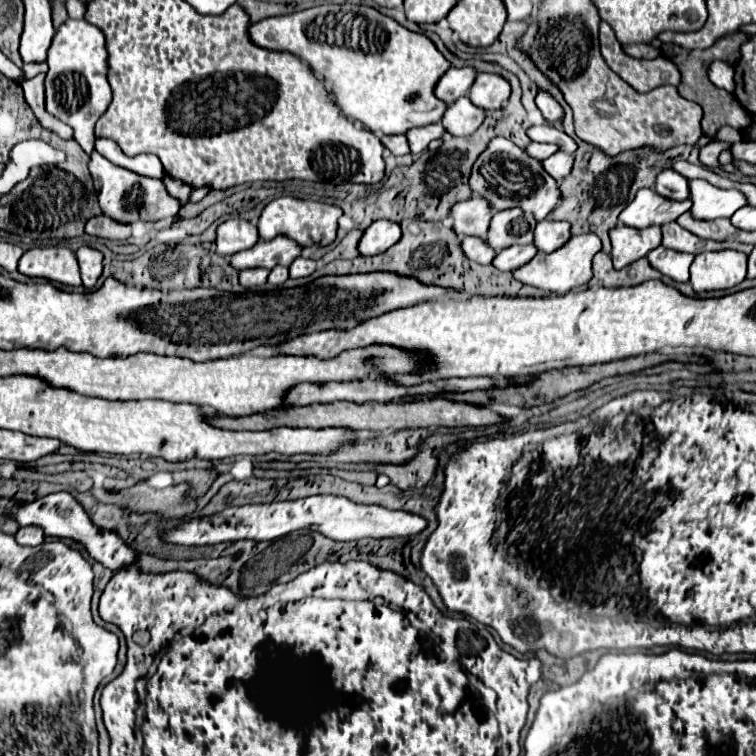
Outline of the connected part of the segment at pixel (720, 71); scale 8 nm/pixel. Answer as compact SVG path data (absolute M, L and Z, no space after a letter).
M712 62L708 68L708 78L712 80L712 84L724 90L734 86L734 70L726 62Z

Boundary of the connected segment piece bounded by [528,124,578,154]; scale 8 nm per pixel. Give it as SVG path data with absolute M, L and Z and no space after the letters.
M548 124L528 128L528 136L530 136L534 142L556 144L556 146L560 146L560 150L564 150L564 152L568 152L568 154L574 154L574 152L578 150L578 144L576 144L574 138L570 138L564 130L558 130L558 128L548 126Z

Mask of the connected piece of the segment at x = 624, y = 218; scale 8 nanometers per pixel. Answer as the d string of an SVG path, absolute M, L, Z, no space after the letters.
M654 188L638 190L636 198L618 216L618 222L634 228L648 228L654 224L662 226L674 222L682 212L688 212L690 208L692 208L690 198L684 202L674 202L660 196Z

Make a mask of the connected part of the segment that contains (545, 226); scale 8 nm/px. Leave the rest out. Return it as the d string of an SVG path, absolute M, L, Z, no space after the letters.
M542 220L536 226L534 232L534 246L542 252L552 252L562 248L570 240L570 224L568 222L554 222L554 220Z

